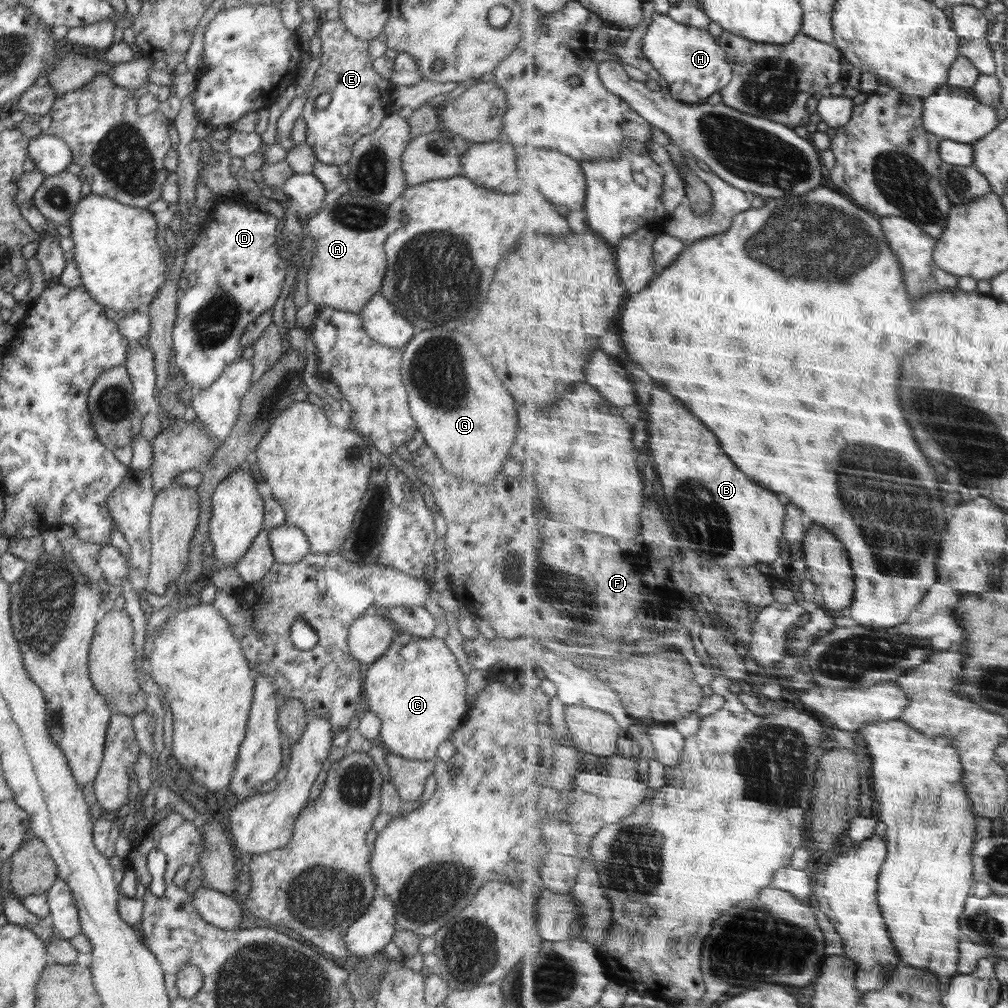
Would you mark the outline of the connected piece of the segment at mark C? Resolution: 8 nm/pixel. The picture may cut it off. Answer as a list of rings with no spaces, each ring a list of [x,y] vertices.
[[[399,631],[393,643],[371,664],[363,678],[363,695],[368,708],[381,720],[379,735],[385,752],[417,761],[437,759],[438,746],[449,740],[467,719],[470,704],[466,706],[466,679],[467,675],[460,671],[456,656],[448,649],[444,639]]]

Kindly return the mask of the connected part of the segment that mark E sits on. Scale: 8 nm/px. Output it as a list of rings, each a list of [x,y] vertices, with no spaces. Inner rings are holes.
[[[340,18],[323,19],[317,34],[322,41],[320,68],[301,115],[308,129],[306,143],[312,147],[318,161],[345,168],[354,144],[362,136],[375,132],[387,116],[390,106],[393,105],[390,94],[396,86],[382,79],[382,74],[373,68],[374,58],[367,53],[369,41],[348,32]],[[325,92],[332,97],[330,104],[324,110],[318,110],[314,103]]]

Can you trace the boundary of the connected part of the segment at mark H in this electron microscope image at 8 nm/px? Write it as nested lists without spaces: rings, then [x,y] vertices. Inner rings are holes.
[[[656,11],[643,49],[657,71],[666,78],[673,98],[686,103],[702,104],[710,96],[724,91],[734,80],[734,68],[729,53],[709,29],[696,28],[674,20],[669,14]]]

